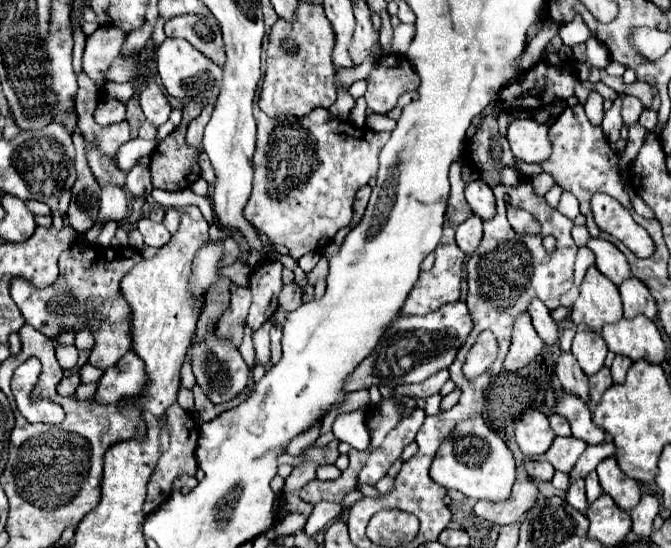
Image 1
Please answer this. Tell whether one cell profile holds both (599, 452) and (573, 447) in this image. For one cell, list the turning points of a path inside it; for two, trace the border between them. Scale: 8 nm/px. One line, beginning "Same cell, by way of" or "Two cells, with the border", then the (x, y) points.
Two cells, with the border (569, 474), (588, 445)

